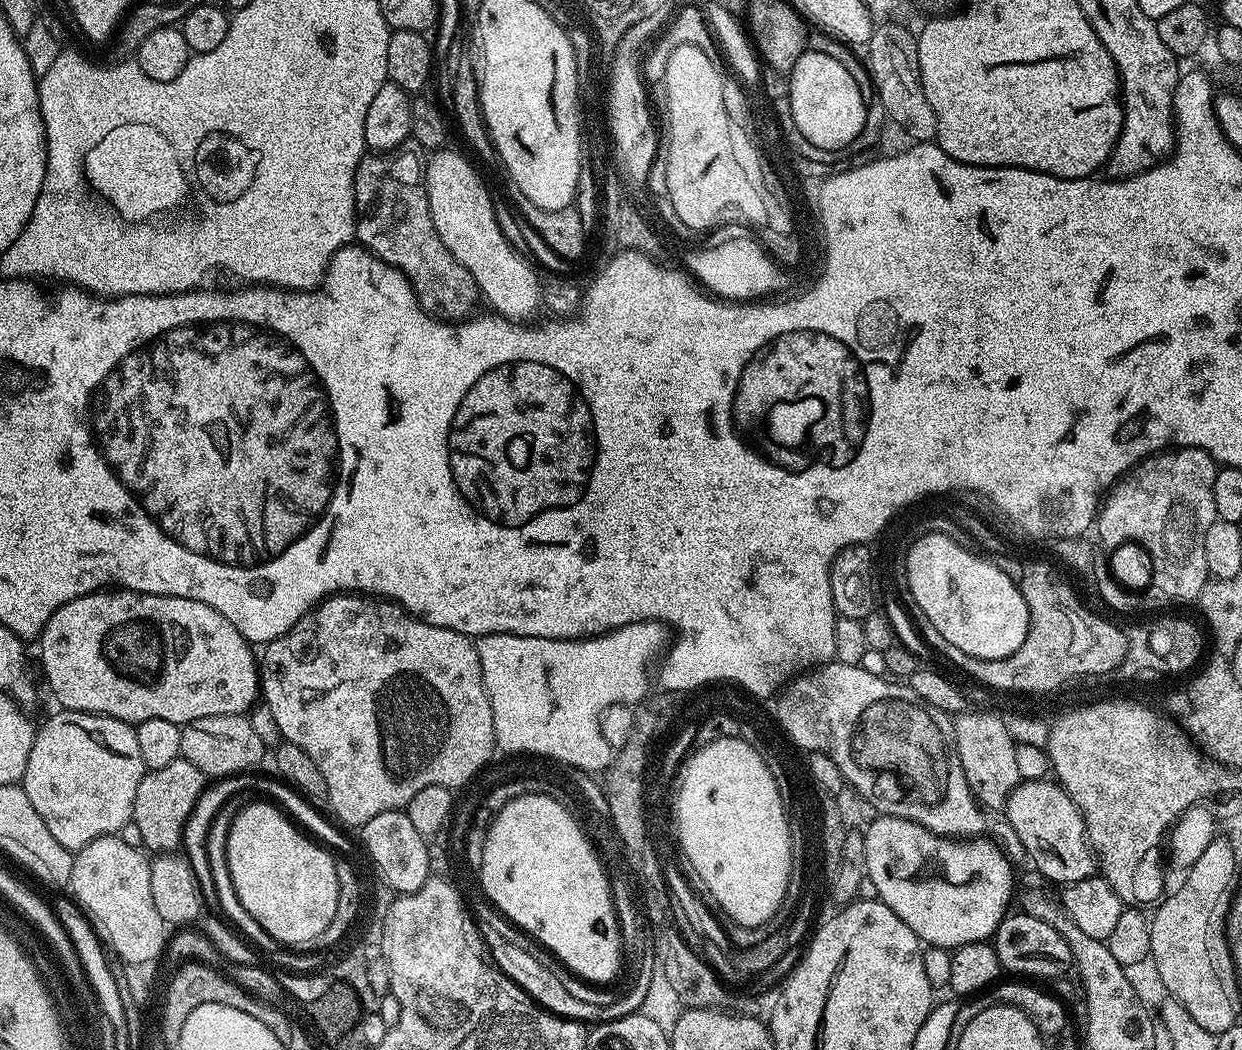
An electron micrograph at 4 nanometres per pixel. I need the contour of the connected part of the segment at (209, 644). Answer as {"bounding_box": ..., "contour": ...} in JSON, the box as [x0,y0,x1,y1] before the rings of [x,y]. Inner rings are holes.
{"bounding_box":[38,590,260,726],"contour":[[[101,590],[91,592],[82,598],[66,602],[46,622],[38,637],[40,643],[40,664],[44,667],[44,676],[48,679],[48,688],[61,709],[69,712],[92,712],[95,716],[113,716],[133,726],[146,722],[146,718],[166,718],[181,726],[194,722],[198,718],[211,716],[243,716],[251,713],[257,703],[260,691],[260,673],[258,656],[253,645],[218,610],[206,606],[206,602],[194,602],[190,598],[177,596],[151,596],[148,592],[130,592],[127,590]]]}

